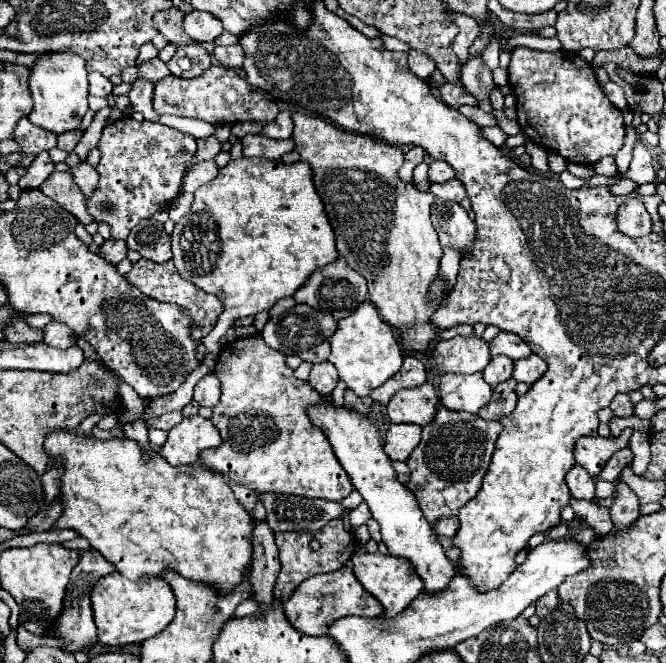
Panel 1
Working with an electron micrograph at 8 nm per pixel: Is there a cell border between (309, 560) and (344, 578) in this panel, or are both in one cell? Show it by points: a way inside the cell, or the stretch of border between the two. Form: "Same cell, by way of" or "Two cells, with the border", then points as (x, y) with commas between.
Two cells, with the border (281, 604), (290, 598), (294, 590), (304, 580), (310, 579), (312, 576), (337, 572), (351, 559)

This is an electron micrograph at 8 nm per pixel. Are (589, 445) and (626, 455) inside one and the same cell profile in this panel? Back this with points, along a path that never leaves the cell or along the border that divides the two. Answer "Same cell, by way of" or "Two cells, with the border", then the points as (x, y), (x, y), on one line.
Two cells, with the border (593, 477), (598, 476), (598, 474), (602, 471), (602, 468), (605, 468), (606, 462), (608, 462), (608, 460), (618, 450), (622, 450), (628, 447)

